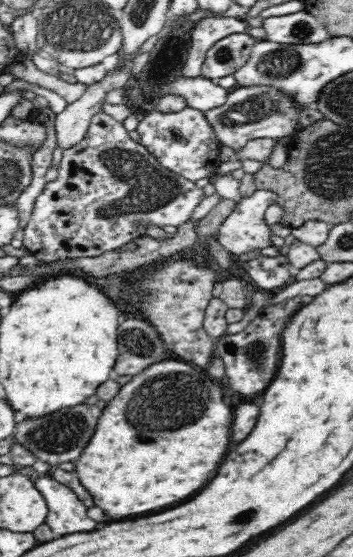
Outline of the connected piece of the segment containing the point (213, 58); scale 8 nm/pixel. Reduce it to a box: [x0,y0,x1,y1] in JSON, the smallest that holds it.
[201,33,257,81]

